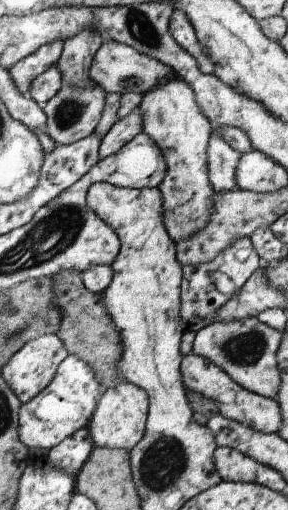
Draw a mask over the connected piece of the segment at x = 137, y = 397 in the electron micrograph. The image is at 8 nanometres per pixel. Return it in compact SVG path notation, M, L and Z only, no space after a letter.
M126 380L124 383L107 389L98 400L87 426L94 446L130 451L145 434L147 413L148 396L142 388Z

